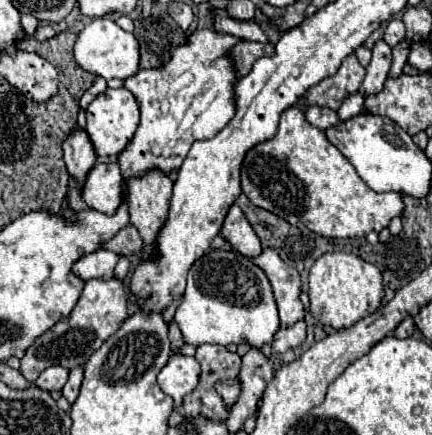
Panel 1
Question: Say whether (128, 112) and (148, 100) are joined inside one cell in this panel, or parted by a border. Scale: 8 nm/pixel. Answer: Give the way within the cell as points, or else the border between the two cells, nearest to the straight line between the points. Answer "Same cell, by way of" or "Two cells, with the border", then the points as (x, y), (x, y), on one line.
Two cells, with the border (119, 156), (132, 142), (140, 122), (140, 110), (137, 99), (125, 86)

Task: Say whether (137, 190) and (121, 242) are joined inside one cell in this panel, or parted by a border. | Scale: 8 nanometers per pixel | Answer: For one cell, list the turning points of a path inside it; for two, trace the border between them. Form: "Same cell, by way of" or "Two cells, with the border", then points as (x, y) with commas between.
Two cells, with the border (129, 224), (134, 225), (140, 232), (144, 242), (143, 250), (145, 254)

